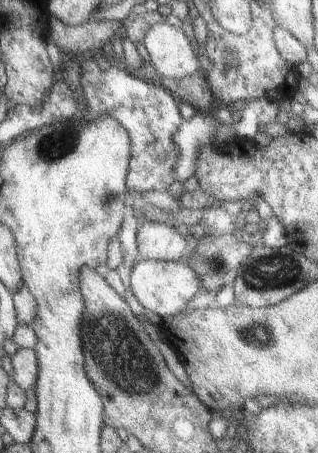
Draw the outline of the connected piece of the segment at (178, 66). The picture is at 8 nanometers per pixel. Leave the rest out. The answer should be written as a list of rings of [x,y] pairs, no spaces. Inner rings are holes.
[[[166,21],[149,26],[143,37],[142,45],[147,51],[150,64],[160,78],[178,80],[200,71],[199,60],[193,54],[189,41],[178,26],[173,27]]]

